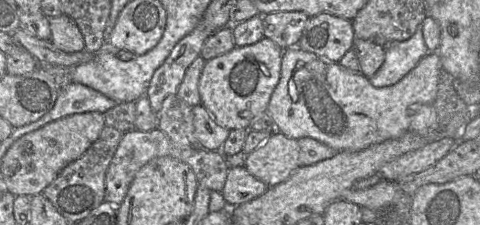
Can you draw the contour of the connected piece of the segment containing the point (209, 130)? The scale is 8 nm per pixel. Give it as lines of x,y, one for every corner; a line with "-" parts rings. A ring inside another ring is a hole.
201,104
192,107
192,111
195,137
200,148
207,151
221,150
230,131
219,126

